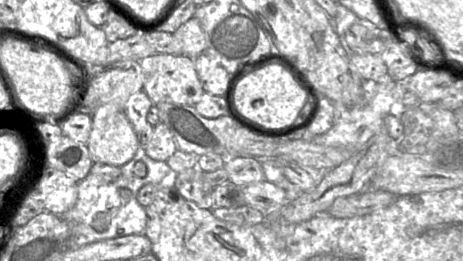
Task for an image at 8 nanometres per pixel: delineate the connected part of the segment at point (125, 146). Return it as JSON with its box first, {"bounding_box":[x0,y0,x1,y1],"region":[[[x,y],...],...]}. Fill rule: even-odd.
{"bounding_box":[87,107,141,166],"region":[[[99,107],[92,113],[92,128],[87,142],[94,163],[123,166],[130,162],[141,149],[140,137],[123,112],[109,112]]]}

